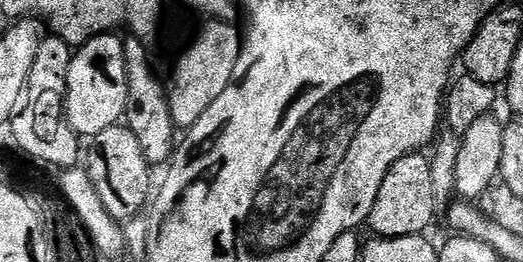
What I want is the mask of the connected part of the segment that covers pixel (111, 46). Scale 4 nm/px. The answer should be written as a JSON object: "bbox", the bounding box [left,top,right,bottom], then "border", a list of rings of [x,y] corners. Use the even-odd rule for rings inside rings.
{"bbox":[65,34,129,138],"border":[[[109,34],[96,36],[80,45],[73,53],[69,67],[69,93],[65,110],[69,125],[81,138],[103,134],[111,126],[122,123],[129,106],[129,78],[125,71],[125,45]]]}

